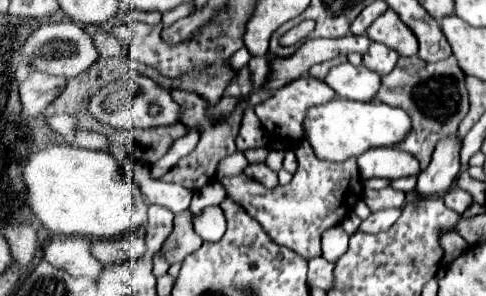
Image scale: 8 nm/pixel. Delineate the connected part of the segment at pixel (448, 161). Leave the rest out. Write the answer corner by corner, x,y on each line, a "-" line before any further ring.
457,136
445,138
437,144
429,168
423,170
417,178
415,190
421,200
433,194
449,192
449,188
455,184
459,174
459,150
461,150
461,142

